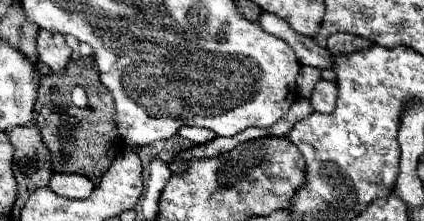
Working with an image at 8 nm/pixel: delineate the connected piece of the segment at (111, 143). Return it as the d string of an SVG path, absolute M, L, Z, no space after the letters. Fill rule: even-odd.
M85 57L79 61L69 59L63 71L49 69L49 73L43 73L35 113L37 129L43 137L43 143L51 151L53 169L57 173L81 173L97 185L103 173L111 167L113 159L125 151L125 143L119 137L115 125L115 105L111 93L99 81L99 71L95 69L93 57ZM77 85L87 91L89 105L85 109L71 103L71 91Z

